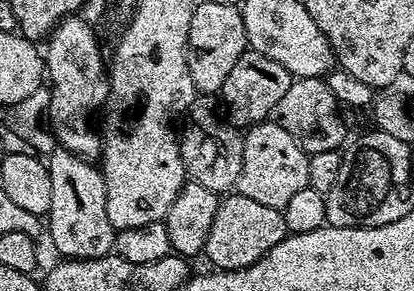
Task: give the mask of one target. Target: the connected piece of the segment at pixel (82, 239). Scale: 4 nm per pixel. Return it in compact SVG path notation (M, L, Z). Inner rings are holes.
M55 147L48 156L52 178L52 206L48 213L48 236L59 257L87 260L111 255L115 228L108 222L106 187L101 171L91 161ZM50 220L50 224L49 224Z

